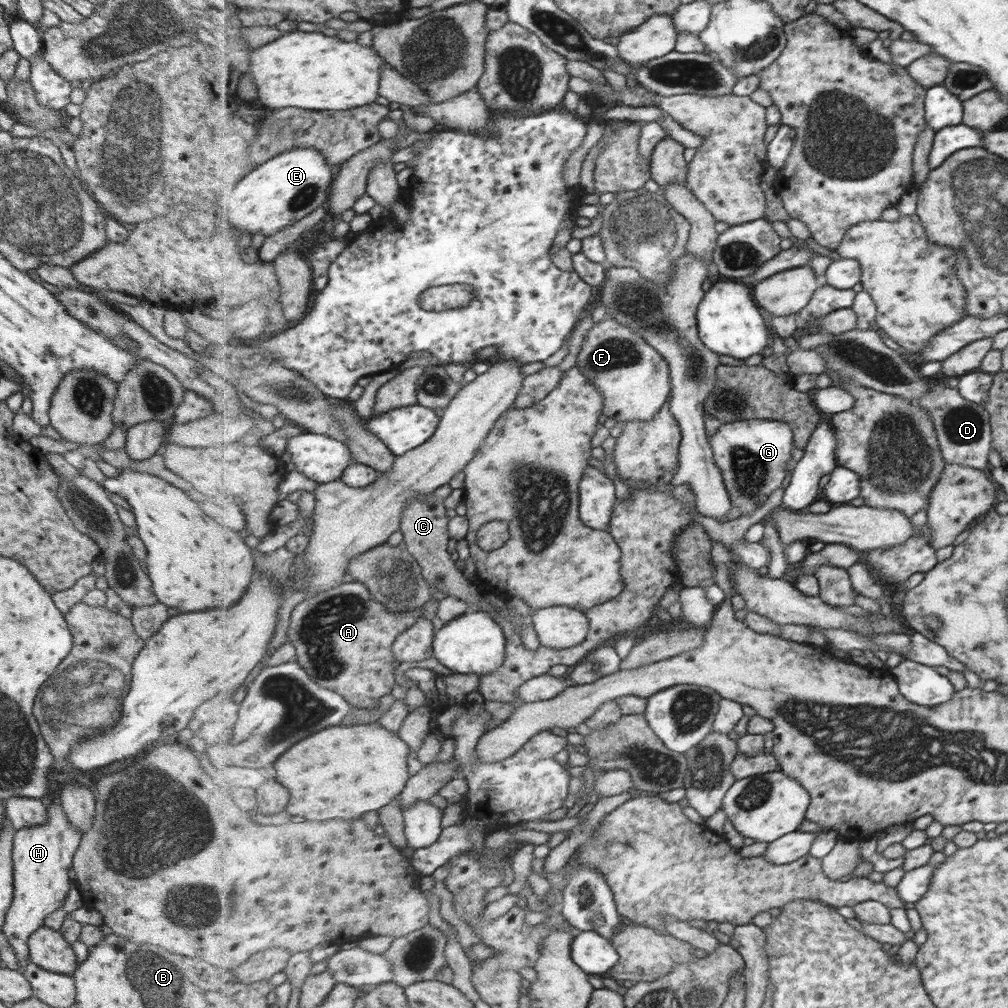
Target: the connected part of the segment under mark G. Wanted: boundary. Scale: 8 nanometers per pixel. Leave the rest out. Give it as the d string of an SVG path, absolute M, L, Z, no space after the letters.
M753 418L723 423L710 438L714 457L722 470L731 503L741 513L749 516L757 510L761 501L766 501L787 480L789 460L794 452L794 430L778 419Z

